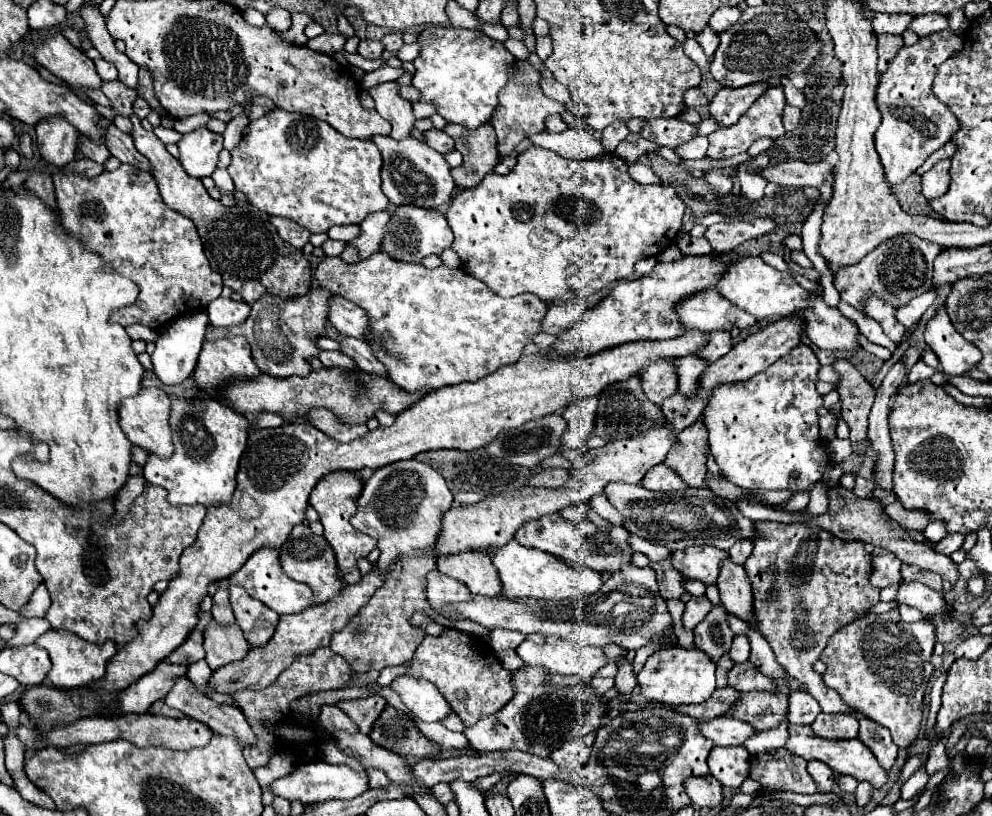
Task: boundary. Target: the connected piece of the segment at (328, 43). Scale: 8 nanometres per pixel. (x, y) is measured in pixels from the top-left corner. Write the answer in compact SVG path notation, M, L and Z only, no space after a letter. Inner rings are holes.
M321 34L321 36L317 36L317 38L311 38L311 40L307 40L307 48L311 48L311 50L315 50L315 52L321 52L321 54L327 54L327 56L331 56L331 54L335 54L335 52L341 52L343 50L343 44L345 44L345 36L341 36L341 34Z

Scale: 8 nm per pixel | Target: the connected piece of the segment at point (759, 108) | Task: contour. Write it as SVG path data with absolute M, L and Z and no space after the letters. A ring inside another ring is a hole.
M783 86L769 88L763 96L759 96L759 98L753 102L753 106L739 118L739 122L737 122L735 126L719 128L717 132L709 134L709 150L707 150L707 156L713 158L713 160L731 158L731 156L735 156L735 154L747 152L747 148L749 148L757 138L763 138L763 136L779 138L779 136L783 136L783 134L785 134L785 128L783 128L783 124L781 124L783 108L785 108Z

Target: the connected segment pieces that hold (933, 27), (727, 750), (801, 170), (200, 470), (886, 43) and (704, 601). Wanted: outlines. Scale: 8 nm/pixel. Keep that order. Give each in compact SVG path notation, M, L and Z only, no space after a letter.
M923 14L923 16L915 16L909 22L909 30L913 30L917 36L933 34L933 32L945 30L945 28L947 28L947 16L943 16L943 14Z
M713 746L707 762L709 772L731 790L737 790L749 776L751 754L743 746Z
M783 160L777 166L765 168L761 174L773 184L821 188L825 180L833 178L833 166L827 160L819 160L815 164L807 164L799 160Z
M171 398L169 424L175 452L169 460L149 454L149 460L143 466L145 480L155 486L163 486L169 492L167 500L171 504L217 506L229 502L235 490L239 458L247 446L247 418L213 398L201 398L201 406L197 406L197 398Z
M879 34L877 36L879 44L877 44L877 52L879 52L879 64L877 70L887 70L889 62L895 58L895 54L903 48L903 38L895 36L895 34Z
M707 596L691 598L691 600L685 604L685 610L683 610L683 616L681 616L683 628L685 628L685 630L693 630L693 628L707 616L709 610L711 610L711 602L709 602Z

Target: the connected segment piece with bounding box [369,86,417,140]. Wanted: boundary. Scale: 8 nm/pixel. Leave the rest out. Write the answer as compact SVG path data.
M375 86L371 88L371 96L375 100L375 110L391 122L391 138L405 140L415 130L417 116L413 114L411 102L399 96L399 86Z

